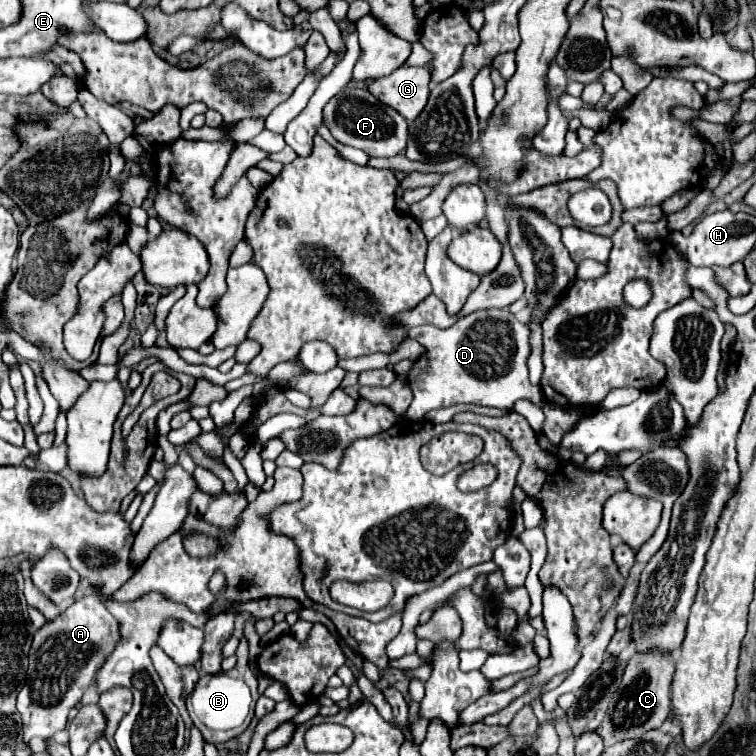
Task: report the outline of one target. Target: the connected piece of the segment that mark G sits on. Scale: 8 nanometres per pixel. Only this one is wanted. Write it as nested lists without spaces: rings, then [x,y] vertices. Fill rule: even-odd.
[[[400,67],[388,77],[374,79],[370,83],[370,93],[382,103],[394,107],[408,123],[412,123],[426,107],[430,89],[430,73],[424,67]]]

